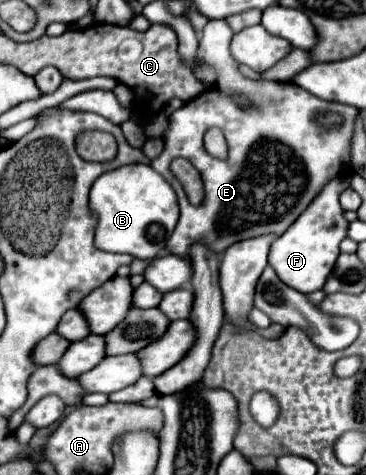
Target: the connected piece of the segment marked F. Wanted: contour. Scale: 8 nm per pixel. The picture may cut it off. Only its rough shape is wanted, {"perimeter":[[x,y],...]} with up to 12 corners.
{"perimeter":[[339,176],[275,238],[269,264],[303,294],[323,288],[347,236]]}

